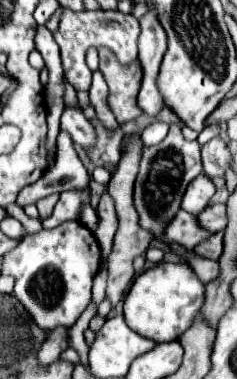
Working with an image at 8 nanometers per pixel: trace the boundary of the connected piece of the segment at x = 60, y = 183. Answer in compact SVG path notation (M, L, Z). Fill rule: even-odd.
M60 133L60 137L58 137L58 151L60 153L56 157L54 167L48 167L48 171L36 183L24 187L18 193L16 203L20 207L38 203L40 199L44 199L52 193L62 193L72 187L86 187L88 185L90 177L88 177L84 165L80 163L76 151L72 147L72 141L66 133Z

